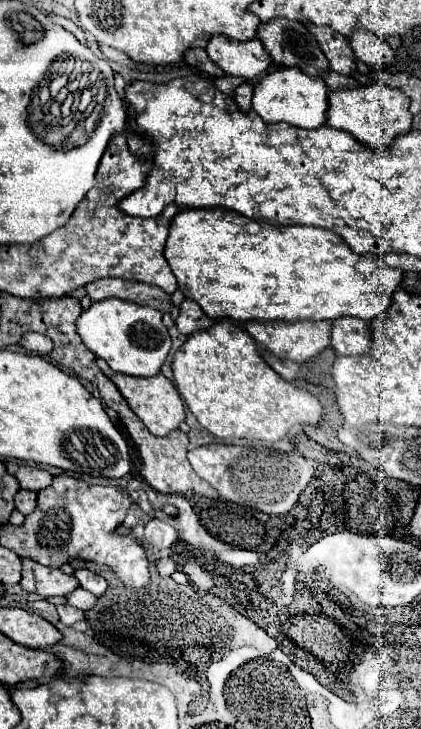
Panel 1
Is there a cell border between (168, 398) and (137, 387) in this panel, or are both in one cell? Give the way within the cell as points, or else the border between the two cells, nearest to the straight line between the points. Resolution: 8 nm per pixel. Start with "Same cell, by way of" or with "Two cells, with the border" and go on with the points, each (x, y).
Same cell, by way of (163, 396)

